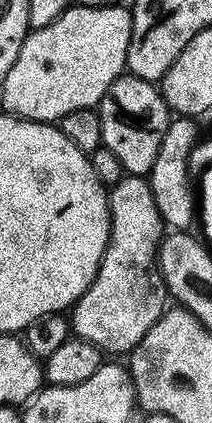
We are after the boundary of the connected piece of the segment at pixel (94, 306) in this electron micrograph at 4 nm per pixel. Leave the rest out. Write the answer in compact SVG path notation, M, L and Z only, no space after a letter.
M125 176L117 186L111 187L108 196L108 215L110 216L110 232L106 252L100 261L94 280L86 288L86 292L70 310L70 330L73 335L90 344L94 344L105 355L124 354L136 349L146 332L164 315L166 303L170 295L164 286L164 278L160 274L158 255L160 244L166 234L164 222L160 219L156 192L153 183L144 176Z

